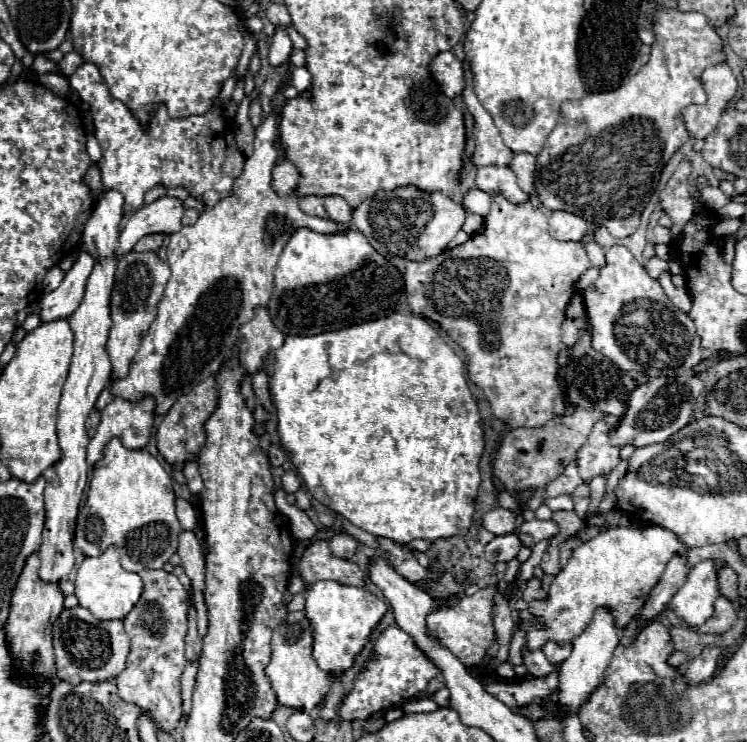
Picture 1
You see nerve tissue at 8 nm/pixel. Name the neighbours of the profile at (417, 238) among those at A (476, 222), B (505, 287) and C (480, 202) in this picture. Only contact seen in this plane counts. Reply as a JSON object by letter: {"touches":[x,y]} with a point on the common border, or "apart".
{"A":{"touches":[464,220]},"B":{"touches":[423,259]},"C":{"touches":[464,206]}}

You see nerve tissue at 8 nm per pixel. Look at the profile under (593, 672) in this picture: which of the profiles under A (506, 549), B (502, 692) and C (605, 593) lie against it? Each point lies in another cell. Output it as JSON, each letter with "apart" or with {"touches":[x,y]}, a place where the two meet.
{"A":"apart","B":{"touches":[557,680]},"C":{"touches":[591,619]}}

